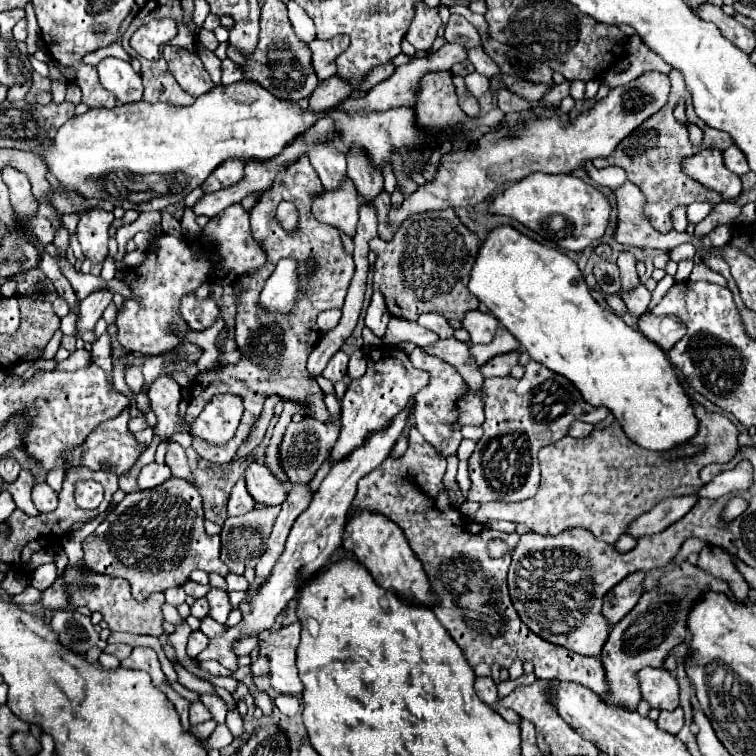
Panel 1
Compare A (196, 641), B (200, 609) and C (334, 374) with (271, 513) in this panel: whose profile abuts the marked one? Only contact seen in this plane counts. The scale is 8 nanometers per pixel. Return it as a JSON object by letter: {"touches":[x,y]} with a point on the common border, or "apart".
{"A":"apart","B":"apart","C":"apart"}

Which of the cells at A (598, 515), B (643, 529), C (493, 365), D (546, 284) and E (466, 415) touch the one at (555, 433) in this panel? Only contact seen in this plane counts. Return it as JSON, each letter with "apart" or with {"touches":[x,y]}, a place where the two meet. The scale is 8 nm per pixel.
{"A":{"touches":[539,479]},"B":"apart","C":{"touches":[497,376]},"D":{"touches":[572,384]},"E":{"touches":[483,405]}}

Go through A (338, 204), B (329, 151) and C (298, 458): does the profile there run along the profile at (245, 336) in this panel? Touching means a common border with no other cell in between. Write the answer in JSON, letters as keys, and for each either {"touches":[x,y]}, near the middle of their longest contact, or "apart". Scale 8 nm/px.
{"A":{"touches":[313,213]},"B":{"touches":[315,170]},"C":{"touches":[318,420]}}

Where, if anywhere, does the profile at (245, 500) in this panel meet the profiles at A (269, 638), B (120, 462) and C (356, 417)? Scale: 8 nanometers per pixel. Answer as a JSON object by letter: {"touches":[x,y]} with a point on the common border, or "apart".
{"A":"apart","B":"apart","C":"apart"}

